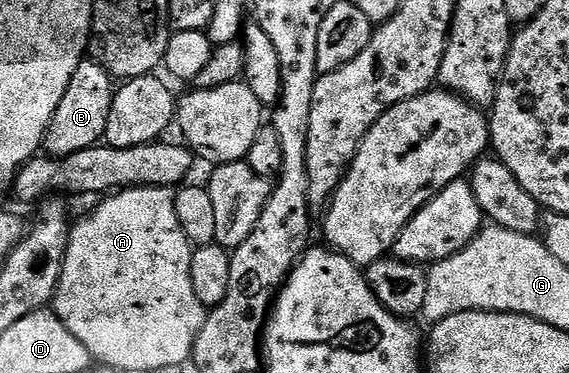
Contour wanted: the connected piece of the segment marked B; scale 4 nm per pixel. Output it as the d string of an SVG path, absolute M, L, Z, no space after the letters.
M87 57L72 73L72 81L68 81L68 89L56 105L56 113L52 113L52 121L46 130L44 140L45 154L59 159L72 153L80 153L80 149L99 146L100 140L106 134L108 109L112 109L115 80L93 58Z

